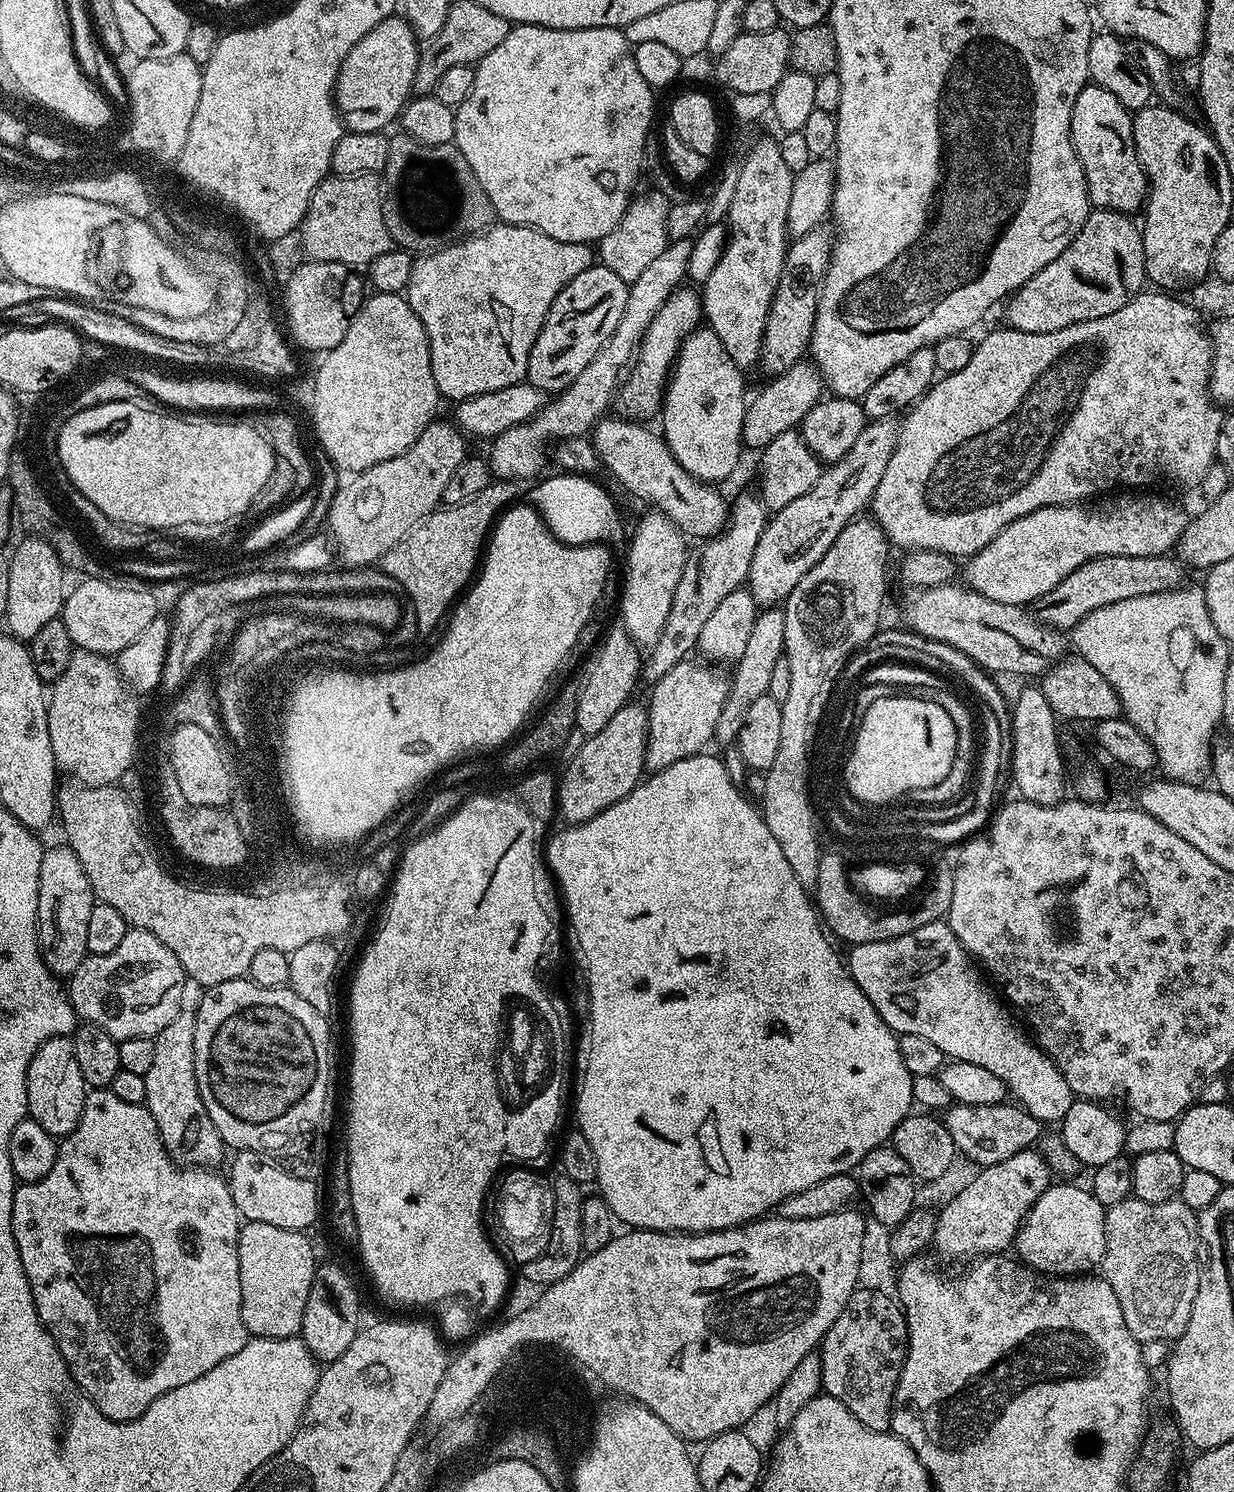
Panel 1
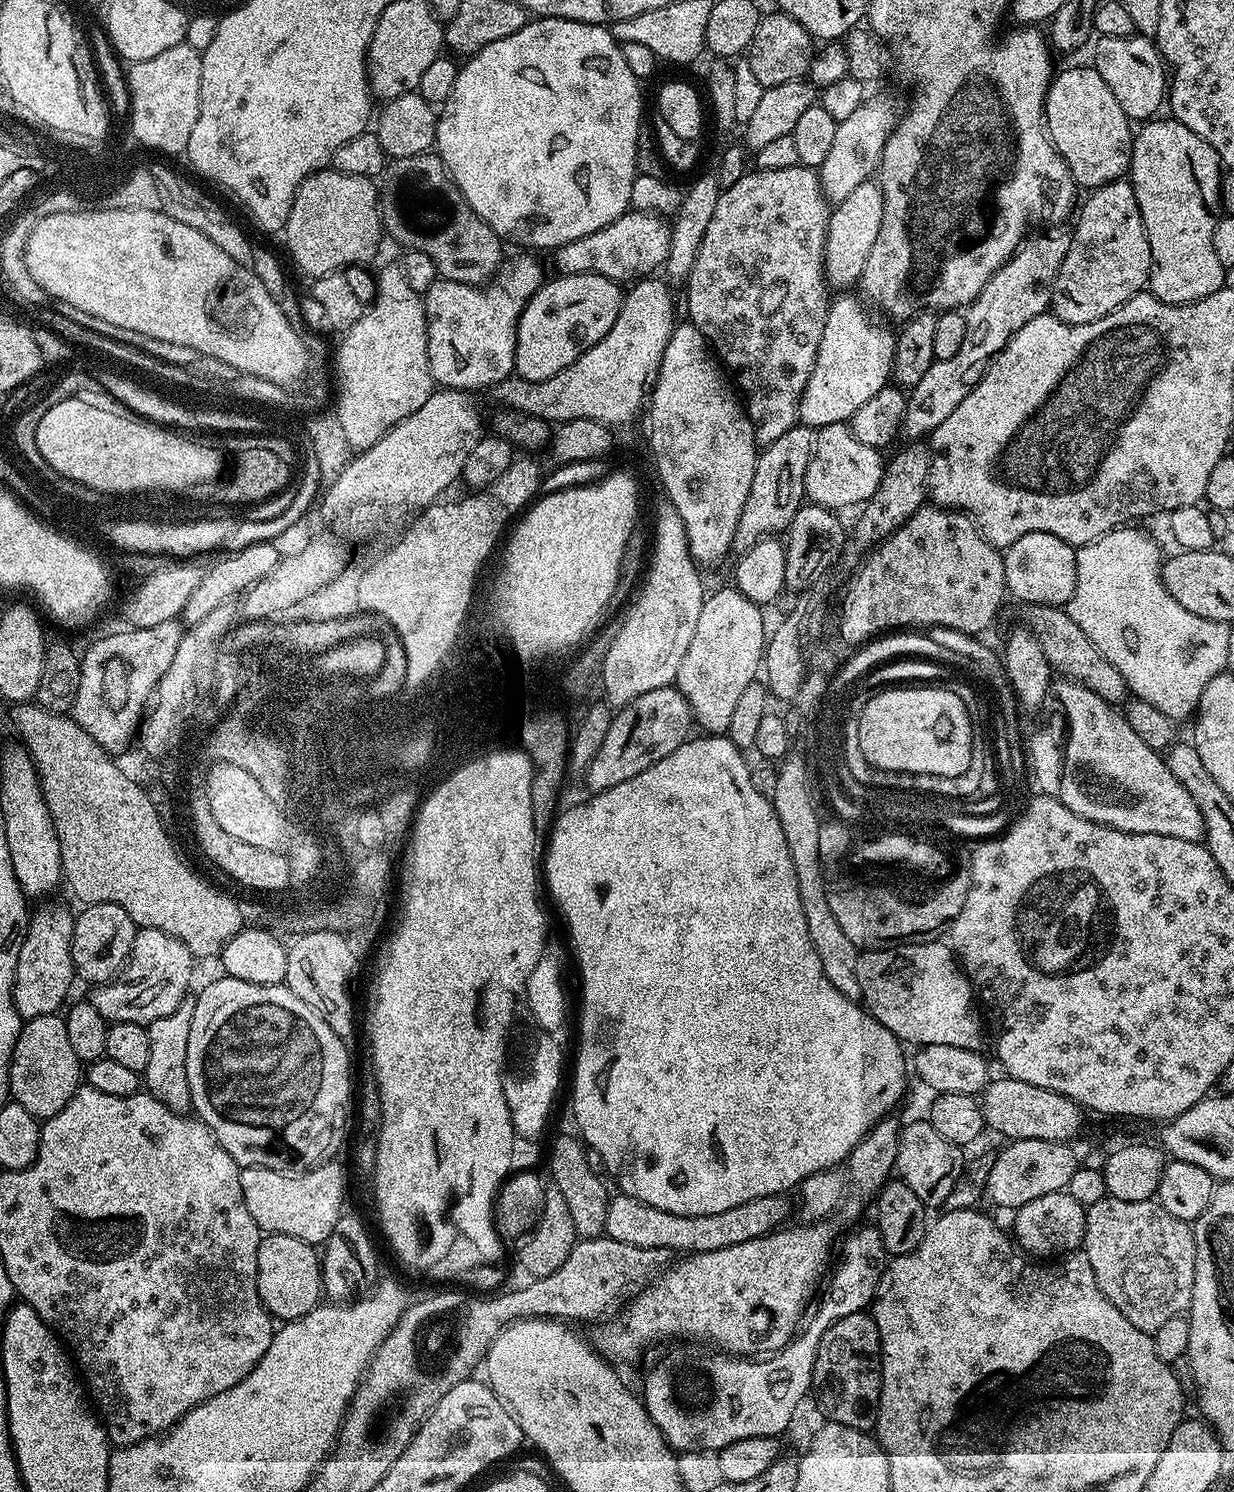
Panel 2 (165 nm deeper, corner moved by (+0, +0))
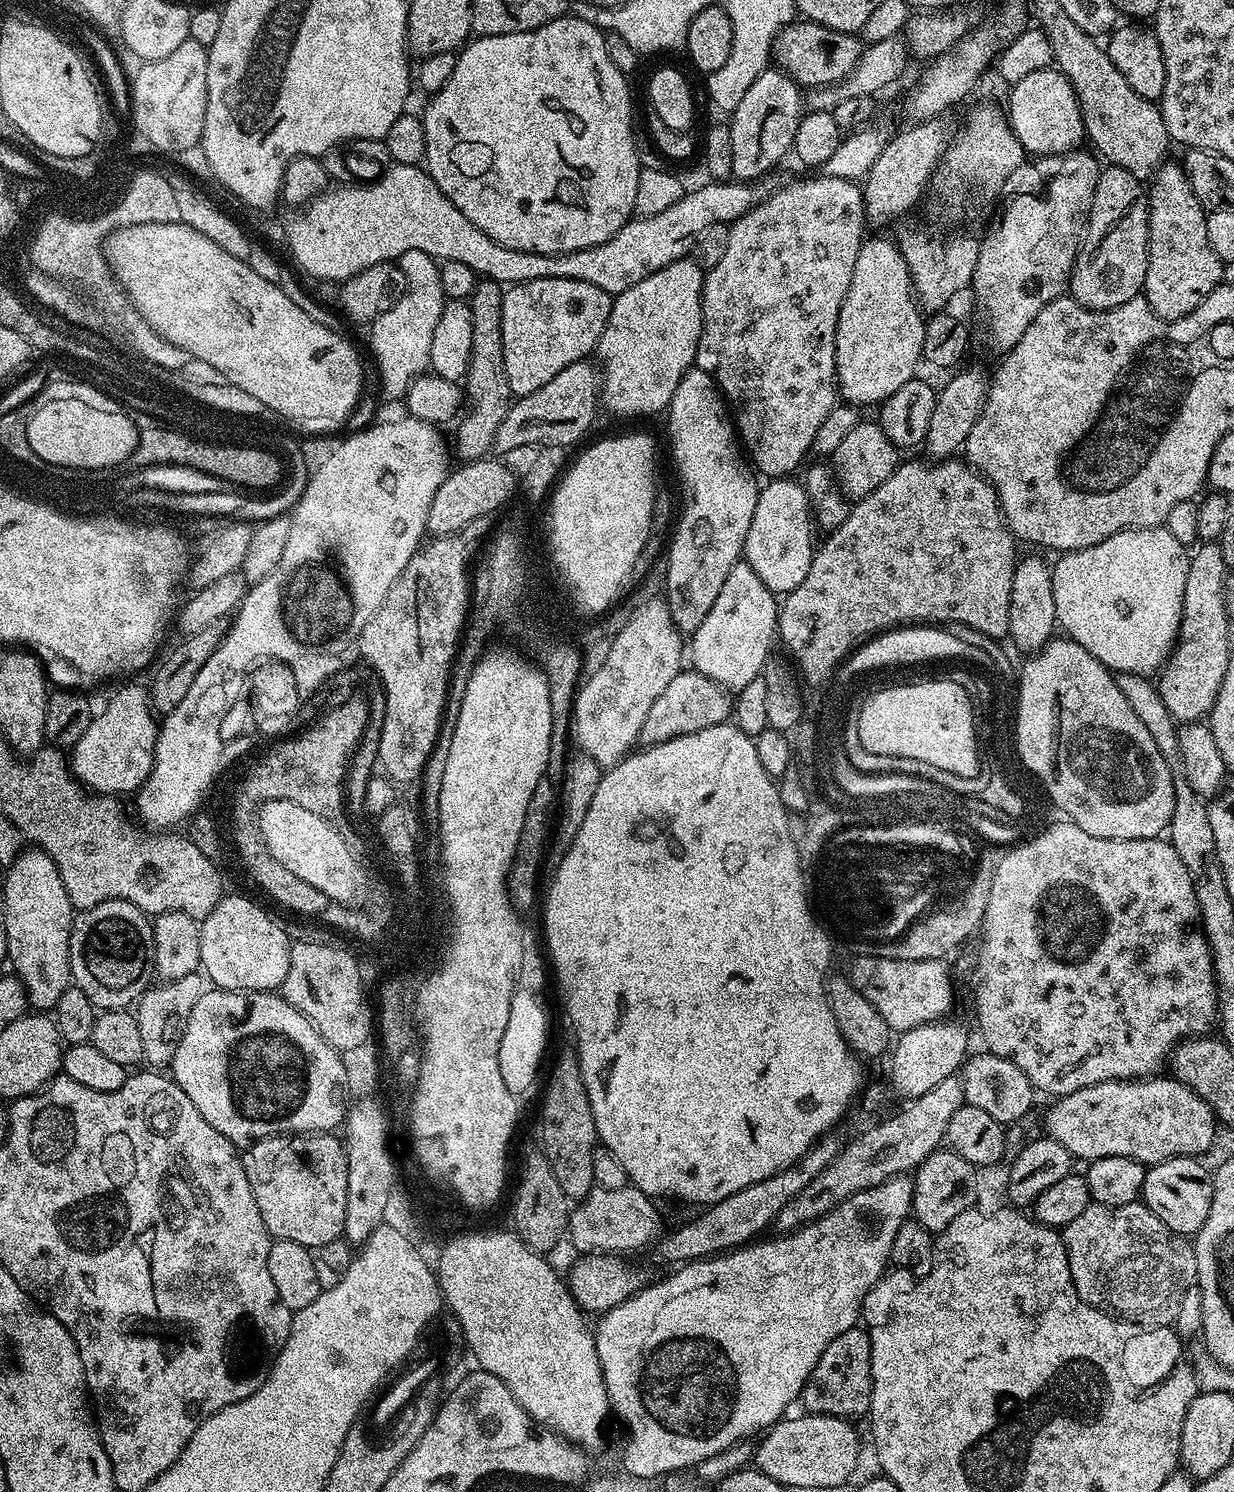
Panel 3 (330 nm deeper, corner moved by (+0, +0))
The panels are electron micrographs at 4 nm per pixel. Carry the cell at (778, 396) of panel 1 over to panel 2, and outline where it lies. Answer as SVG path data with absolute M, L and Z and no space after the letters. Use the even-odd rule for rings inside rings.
M852 294L837 295L840 297L828 305L822 340L818 342L814 366L800 396L798 420L805 428L815 430L851 421L854 410L890 384L896 332L888 329L887 323L879 324L877 317L855 295L848 295Z

